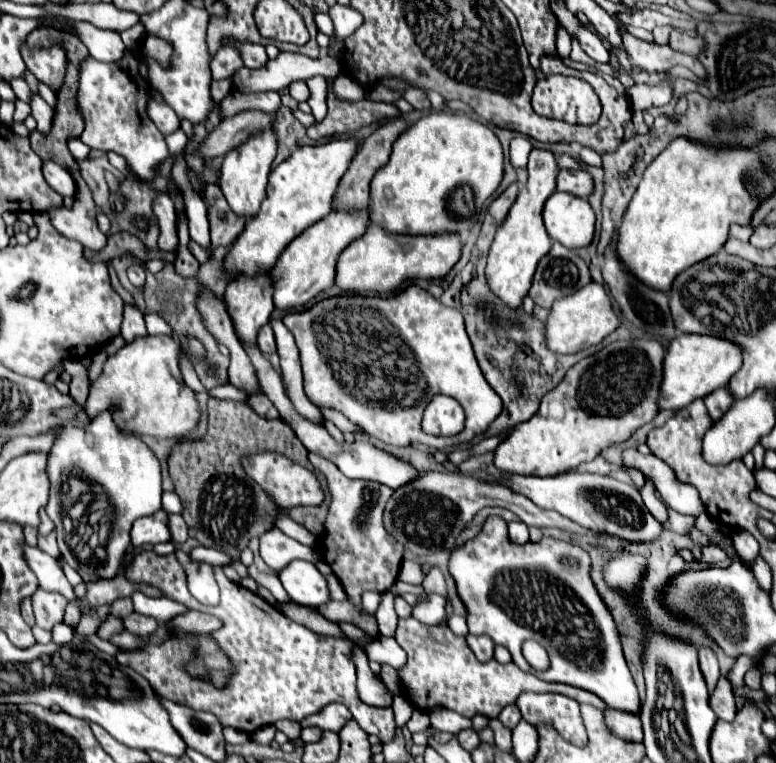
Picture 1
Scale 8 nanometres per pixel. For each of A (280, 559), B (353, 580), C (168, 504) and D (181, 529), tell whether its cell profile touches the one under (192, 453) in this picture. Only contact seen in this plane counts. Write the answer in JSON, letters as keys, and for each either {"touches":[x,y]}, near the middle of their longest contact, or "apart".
{"A":{"touches":[266,531]},"B":{"touches":[324,523]},"C":{"touches":[179,499]},"D":{"touches":[185,523]}}

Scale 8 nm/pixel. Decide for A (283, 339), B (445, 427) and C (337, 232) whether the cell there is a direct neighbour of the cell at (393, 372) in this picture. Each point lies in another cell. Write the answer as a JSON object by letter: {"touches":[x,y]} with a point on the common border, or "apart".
{"A":{"touches":[301,364]},"B":{"touches":[442,435]},"C":{"touches":[297,309]}}

